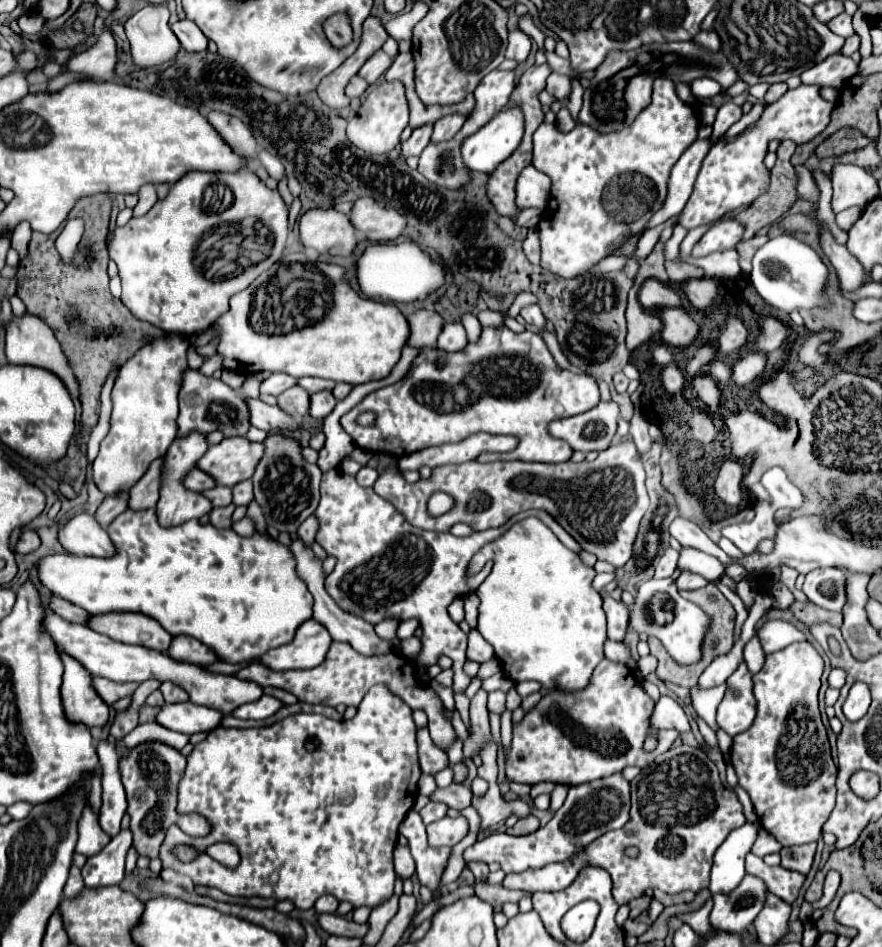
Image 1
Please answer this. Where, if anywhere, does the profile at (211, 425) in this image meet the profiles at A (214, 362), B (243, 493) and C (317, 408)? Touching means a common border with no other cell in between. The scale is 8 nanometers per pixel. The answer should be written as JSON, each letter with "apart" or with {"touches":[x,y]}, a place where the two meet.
{"A":{"touches":[203,374]},"B":"apart","C":"apart"}

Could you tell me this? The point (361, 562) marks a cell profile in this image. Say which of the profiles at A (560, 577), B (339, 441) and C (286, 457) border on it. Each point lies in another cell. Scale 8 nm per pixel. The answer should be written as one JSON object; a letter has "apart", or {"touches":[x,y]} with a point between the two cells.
{"A":{"touches":[543,524]},"B":{"touches":[330,468]},"C":{"touches":[319,493]}}

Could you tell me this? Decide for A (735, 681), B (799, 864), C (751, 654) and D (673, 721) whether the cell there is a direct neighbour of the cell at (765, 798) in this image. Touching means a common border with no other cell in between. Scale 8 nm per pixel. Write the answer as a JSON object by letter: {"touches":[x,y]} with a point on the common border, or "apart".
{"A":{"touches":[756,707]},"B":{"touches":[798,844]},"C":{"touches":[762,666]},"D":"apart"}

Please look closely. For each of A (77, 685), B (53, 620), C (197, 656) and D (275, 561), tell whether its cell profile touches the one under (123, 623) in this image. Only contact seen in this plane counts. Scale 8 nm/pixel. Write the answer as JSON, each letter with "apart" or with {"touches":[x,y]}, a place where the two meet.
{"A":"apart","B":{"touches":[124,642]},"C":{"touches":[170,644]},"D":{"touches":[136,612]}}

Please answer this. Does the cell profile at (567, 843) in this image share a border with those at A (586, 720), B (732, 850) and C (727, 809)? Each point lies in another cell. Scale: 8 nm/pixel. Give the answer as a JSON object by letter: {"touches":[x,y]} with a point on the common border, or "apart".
{"A":{"touches":[595,779]},"B":"apart","C":{"touches":[588,844]}}

